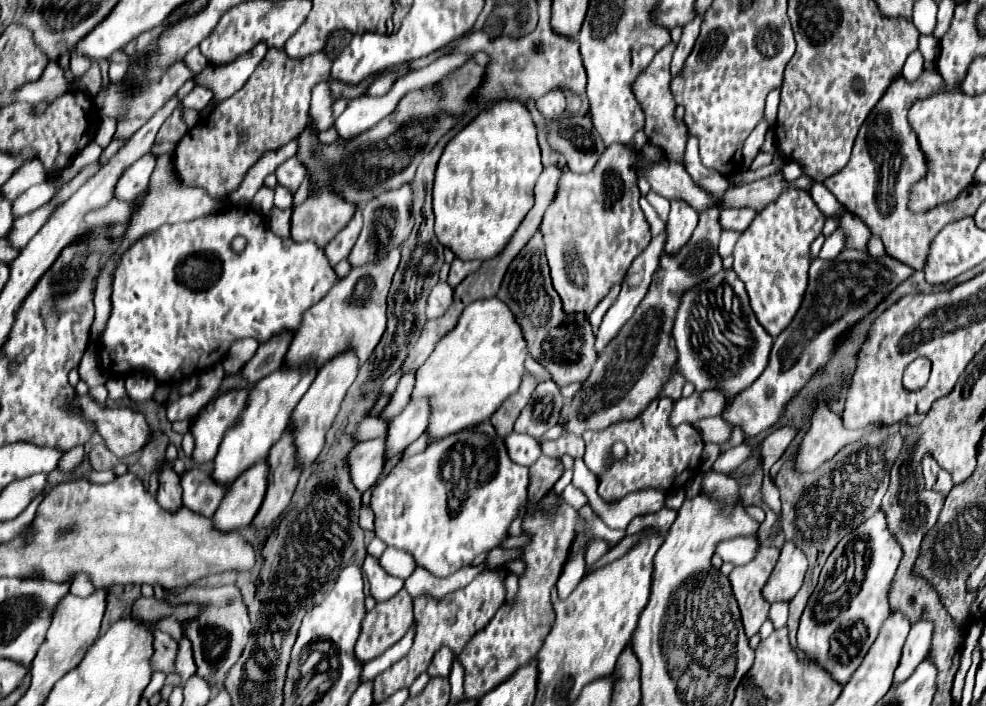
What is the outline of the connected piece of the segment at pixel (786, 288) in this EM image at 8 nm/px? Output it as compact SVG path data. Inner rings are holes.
M787 188L777 200L757 212L751 226L741 234L733 250L733 270L745 284L751 308L759 324L777 338L797 314L807 290L807 272L811 266L809 248L825 224L823 212L815 206L809 192Z

